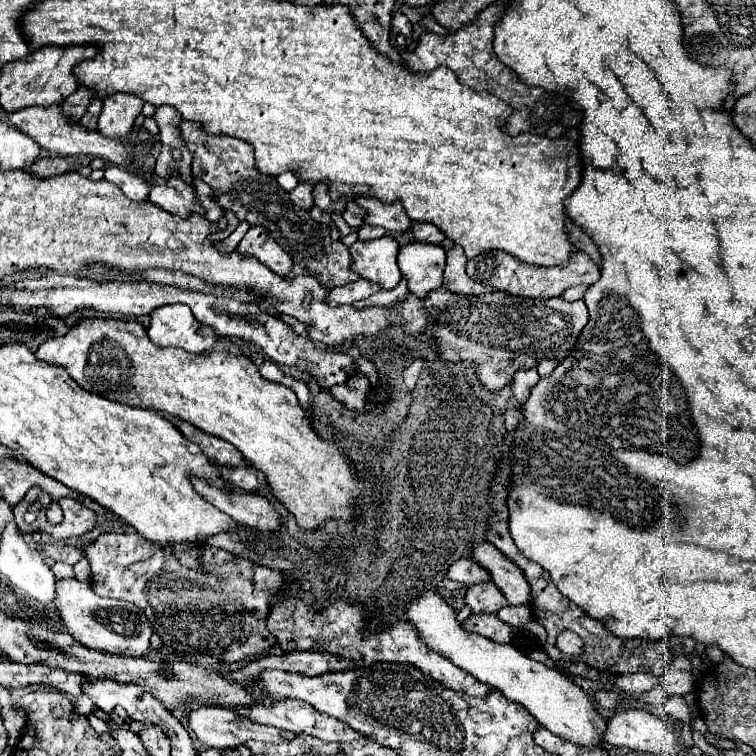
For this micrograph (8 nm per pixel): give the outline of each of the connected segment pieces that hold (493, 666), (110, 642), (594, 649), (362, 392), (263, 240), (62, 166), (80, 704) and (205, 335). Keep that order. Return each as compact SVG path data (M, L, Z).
M424 592L418 600L408 604L406 616L432 650L442 652L476 680L500 690L508 700L520 702L552 734L578 746L606 748L606 742L602 740L606 720L596 712L594 704L582 692L582 688L578 688L558 670L530 660L510 644L498 644L480 634L468 634L462 624L458 624L454 610L436 592Z
M74 578L56 580L56 600L52 602L54 610L60 614L60 620L66 624L66 630L74 636L76 642L84 644L90 650L124 654L124 656L146 656L150 648L150 622L134 604L114 598L100 598L94 594L88 582L78 582Z
M506 438L504 440L504 448L502 448L502 462L500 462L500 468L498 468L498 474L494 478L494 488L492 488L492 500L494 500L494 518L492 518L492 526L490 530L486 532L486 538L490 544L494 544L506 558L510 558L518 568L524 570L526 574L526 580L532 588L532 616L536 622L540 622L546 632L548 632L548 638L544 642L544 650L548 652L548 656L554 660L554 662L560 662L560 660L566 660L566 656L562 652L558 652L556 648L556 636L562 632L562 630L572 630L576 632L582 640L584 640L584 652L574 658L576 662L584 662L588 664L590 668L596 668L600 672L610 672L610 674L616 674L616 676L624 676L624 674L634 674L634 672L654 672L654 674L662 674L664 668L680 654L692 654L695 649L695 641L692 638L662 638L658 642L648 642L648 640L622 640L622 638L616 638L614 634L610 634L598 620L592 620L588 614L584 614L582 608L578 608L576 604L572 604L572 600L568 600L560 590L554 588L548 572L544 572L544 568L540 568L540 564L528 560L518 548L516 544L512 542L510 538L510 532L508 532L508 508L506 508L506 488L510 486L510 444L512 440Z
M352 372L352 376L344 384L332 386L330 394L338 402L342 402L348 410L362 414L366 404L368 404L368 392L370 392L368 384L370 382L368 382L368 378L362 372Z
M250 228L236 250L240 250L242 256L256 258L278 276L288 276L292 270L292 258L276 244L276 240L270 236L266 228Z
M56 156L56 158L40 158L28 170L32 170L32 174L38 176L38 178L48 178L48 176L64 174L68 166L70 166L70 170L74 170L72 166L76 166L76 160L68 160L68 158Z
M80 696L80 698L76 700L76 712L82 714L82 716L90 716L90 714L96 712L96 704L92 704L86 696Z
M184 304L156 308L150 318L148 336L156 346L178 346L192 354L200 354L220 340L220 336L200 324Z

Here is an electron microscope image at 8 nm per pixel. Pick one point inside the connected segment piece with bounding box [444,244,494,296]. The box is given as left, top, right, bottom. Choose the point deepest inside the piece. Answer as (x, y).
(456, 280)

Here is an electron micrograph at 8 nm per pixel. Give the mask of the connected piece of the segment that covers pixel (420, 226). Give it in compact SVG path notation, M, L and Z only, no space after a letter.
M414 222L412 234L418 242L430 242L430 244L438 244L438 246L446 244L444 232L440 232L434 224L428 224L428 222Z

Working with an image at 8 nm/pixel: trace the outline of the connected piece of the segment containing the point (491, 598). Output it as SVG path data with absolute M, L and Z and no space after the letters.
M484 582L468 588L464 604L470 608L470 614L496 614L500 608L508 606L508 600L494 582Z

